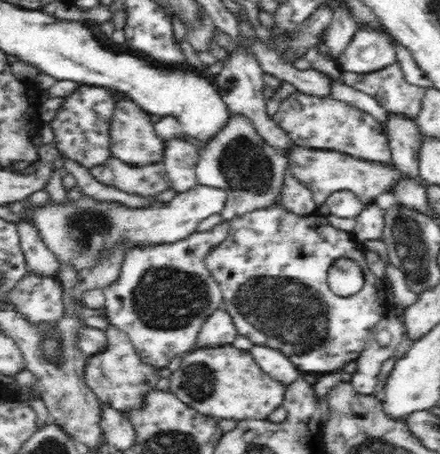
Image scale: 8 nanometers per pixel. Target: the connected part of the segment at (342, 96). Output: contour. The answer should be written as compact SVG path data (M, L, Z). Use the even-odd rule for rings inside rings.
M330 80L330 93L332 98L335 98L335 100L343 100L343 102L347 102L347 104L351 104L351 106L355 106L371 114L381 124L385 125L386 131L385 120L387 120L387 111L375 98L340 80L338 82L336 80Z

